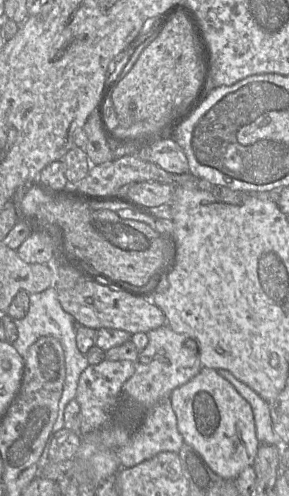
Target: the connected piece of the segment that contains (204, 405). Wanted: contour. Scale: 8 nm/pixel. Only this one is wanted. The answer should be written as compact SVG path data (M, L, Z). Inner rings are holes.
M203 367L189 382L172 391L170 401L184 442L204 458L213 472L224 480L233 480L246 467L254 465L260 443L256 435L252 407L217 370Z

